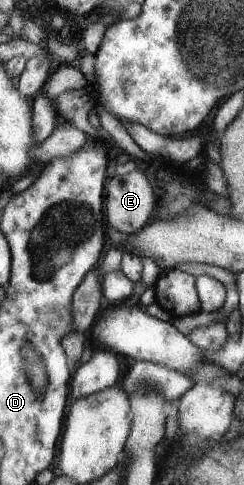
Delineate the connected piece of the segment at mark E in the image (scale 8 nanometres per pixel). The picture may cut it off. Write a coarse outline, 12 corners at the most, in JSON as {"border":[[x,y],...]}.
{"border":[[142,171],[112,177],[106,219],[139,232],[156,197]]}

